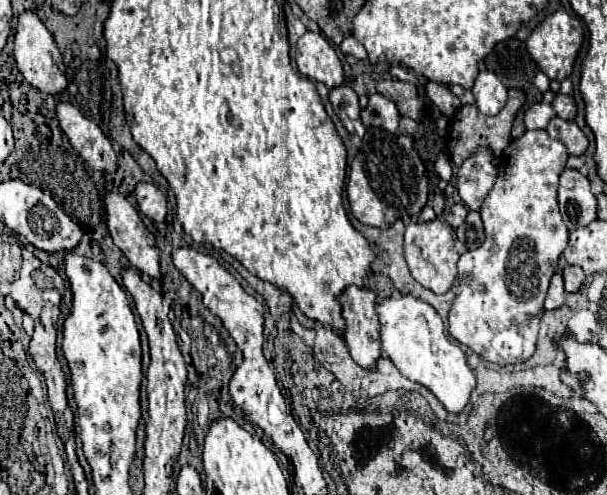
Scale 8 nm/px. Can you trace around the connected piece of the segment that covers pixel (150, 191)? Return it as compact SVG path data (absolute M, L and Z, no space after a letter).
M138 183L136 185L136 201L140 213L144 213L148 219L154 219L156 223L164 221L166 217L166 197L160 193L158 187L152 183Z

